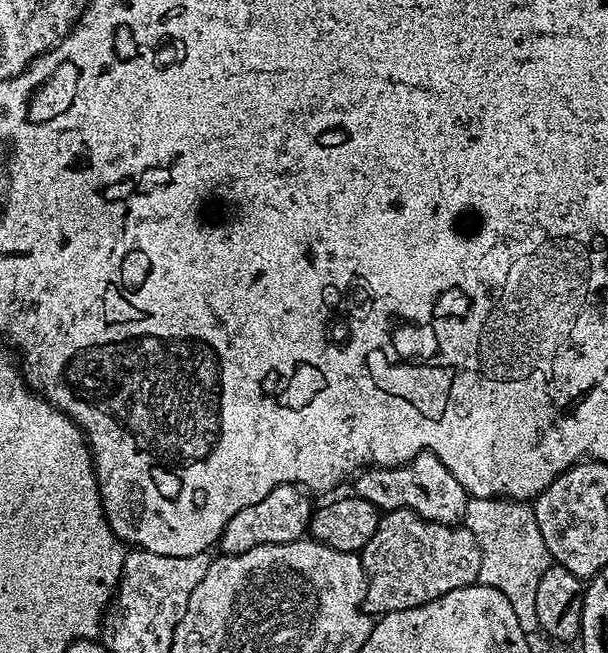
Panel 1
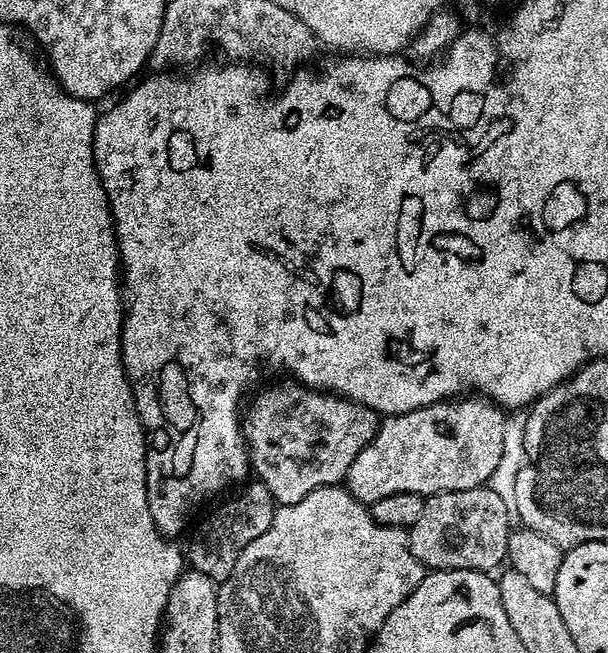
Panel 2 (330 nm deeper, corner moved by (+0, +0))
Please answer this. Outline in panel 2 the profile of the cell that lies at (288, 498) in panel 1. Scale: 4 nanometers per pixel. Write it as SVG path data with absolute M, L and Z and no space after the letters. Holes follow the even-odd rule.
M479 394L439 400L437 404L410 410L406 414L384 416L379 421L375 438L361 450L354 462L350 462L346 477L348 493L355 500L370 506L378 502L378 498L387 498L388 495L399 492L413 492L427 498L436 492L470 490L487 485L498 466L498 458L502 458L505 419L505 409Z

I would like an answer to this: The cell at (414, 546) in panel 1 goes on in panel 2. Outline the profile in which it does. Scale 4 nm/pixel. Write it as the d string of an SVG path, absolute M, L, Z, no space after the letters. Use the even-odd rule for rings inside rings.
M491 486L436 492L425 499L418 522L407 529L410 550L425 569L465 568L486 573L505 563L509 531L506 502L494 494Z

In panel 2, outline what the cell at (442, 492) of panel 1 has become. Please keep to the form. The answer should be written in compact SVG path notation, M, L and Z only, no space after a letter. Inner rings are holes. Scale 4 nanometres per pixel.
M284 378L281 384L261 387L252 401L247 401L242 412L244 440L248 444L248 459L255 479L266 486L277 505L302 502L306 494L323 488L326 484L339 485L347 477L350 462L376 436L378 414L374 409L337 396L331 392L321 392L319 388L307 388L292 378Z

